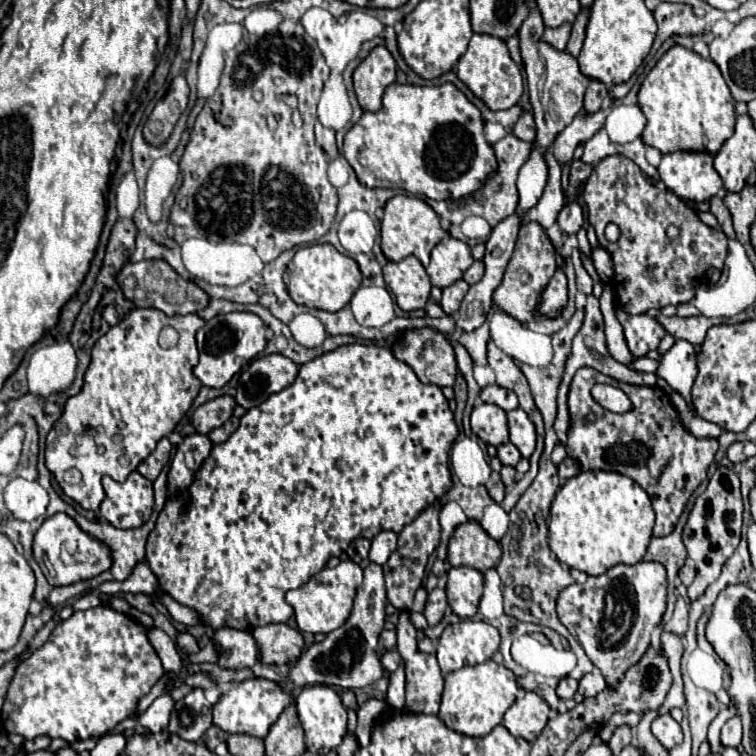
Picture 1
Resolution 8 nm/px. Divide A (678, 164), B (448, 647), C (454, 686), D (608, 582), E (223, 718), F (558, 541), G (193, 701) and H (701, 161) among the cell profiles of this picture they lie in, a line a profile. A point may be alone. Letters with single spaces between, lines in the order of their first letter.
A H
B
C
D
E
F
G

